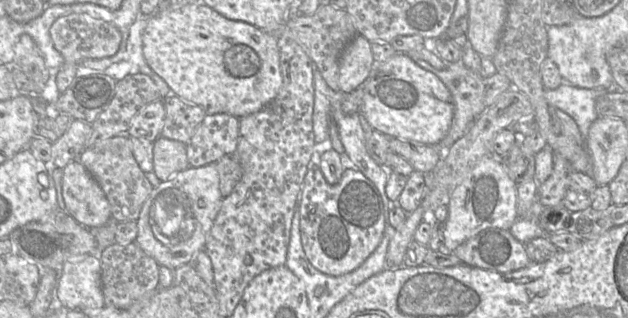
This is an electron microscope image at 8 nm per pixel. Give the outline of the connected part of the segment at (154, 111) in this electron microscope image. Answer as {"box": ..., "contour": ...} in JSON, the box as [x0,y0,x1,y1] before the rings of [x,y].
{"box":[127,99,165,143],"contour":[[[163,99],[146,105],[132,119],[127,131],[133,138],[143,138],[153,143],[161,135],[165,120]]]}

